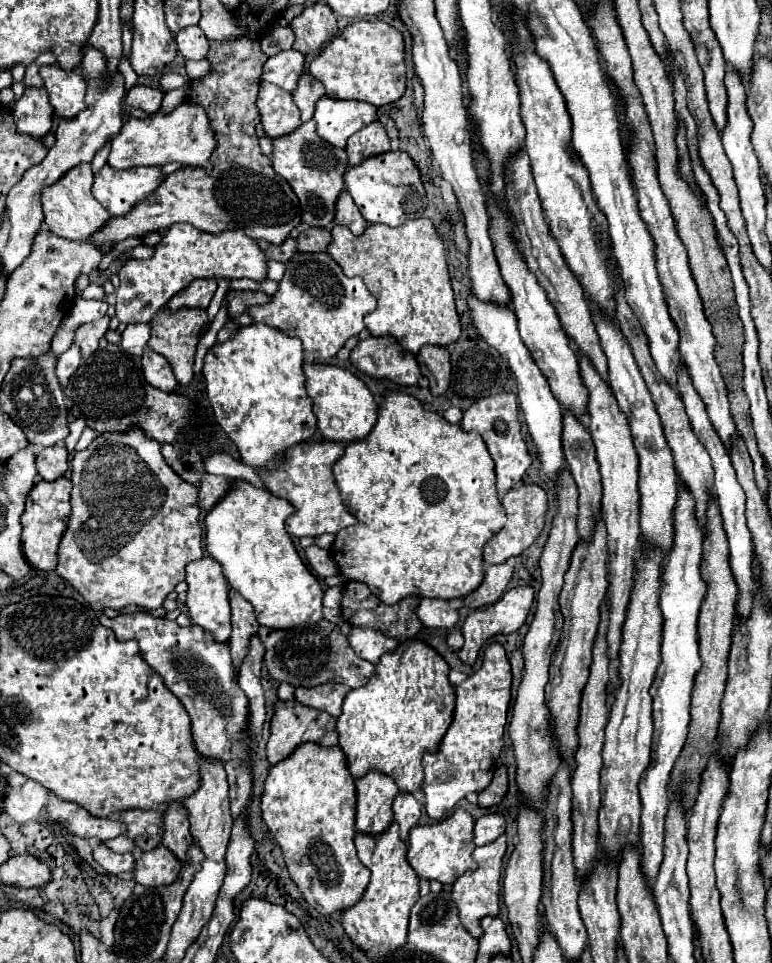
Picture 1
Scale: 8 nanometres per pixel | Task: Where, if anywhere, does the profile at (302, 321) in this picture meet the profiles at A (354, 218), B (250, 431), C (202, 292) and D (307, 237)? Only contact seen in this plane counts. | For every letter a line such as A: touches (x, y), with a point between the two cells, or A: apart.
A: apart
B: touches (284, 333)
C: apart
D: touches (312, 253)

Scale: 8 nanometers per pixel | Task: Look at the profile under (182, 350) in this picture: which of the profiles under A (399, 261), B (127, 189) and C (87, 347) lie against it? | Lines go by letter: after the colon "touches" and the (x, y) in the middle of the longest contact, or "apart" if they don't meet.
A: apart
B: apart
C: apart

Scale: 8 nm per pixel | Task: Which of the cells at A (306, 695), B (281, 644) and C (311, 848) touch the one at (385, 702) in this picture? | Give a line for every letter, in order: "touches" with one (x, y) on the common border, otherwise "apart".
A: touches (342, 703)
B: touches (368, 680)
C: touches (368, 772)

